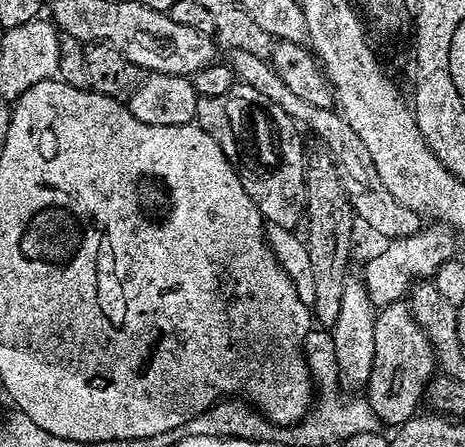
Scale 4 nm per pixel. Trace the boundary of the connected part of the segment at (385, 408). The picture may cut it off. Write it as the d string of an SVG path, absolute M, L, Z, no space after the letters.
M404 302L388 304L380 308L376 316L375 357L363 395L378 424L385 426L386 423L389 429L396 429L418 414L417 402L421 399L429 374L435 371L434 352Z

